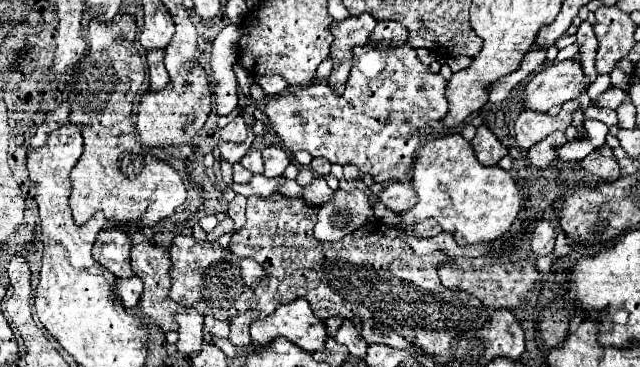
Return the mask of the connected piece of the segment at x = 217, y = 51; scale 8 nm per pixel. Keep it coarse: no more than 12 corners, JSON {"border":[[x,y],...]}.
{"border":[[227,24],[213,40],[211,72],[217,114],[237,106],[233,70],[241,26]]}

